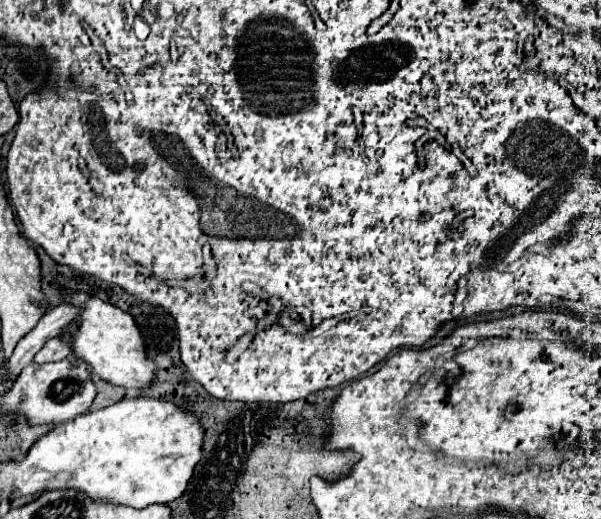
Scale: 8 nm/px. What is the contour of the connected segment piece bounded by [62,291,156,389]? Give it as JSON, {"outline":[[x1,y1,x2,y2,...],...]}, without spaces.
{"outline":[[84,291,70,293,70,301,82,309,78,323,72,323,68,329,62,331,72,335,74,355,84,359,98,377,112,385,120,385,126,389,146,389,148,385,152,385,156,379,156,363,146,353,144,337,132,315]]}

